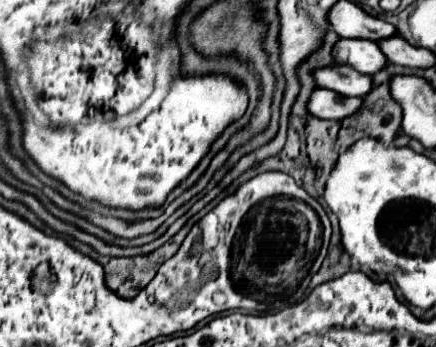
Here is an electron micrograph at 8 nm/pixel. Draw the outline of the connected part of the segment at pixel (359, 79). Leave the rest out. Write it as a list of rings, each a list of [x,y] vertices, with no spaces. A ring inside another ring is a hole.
[[[331,66],[315,72],[315,80],[321,88],[335,90],[343,96],[365,96],[371,92],[371,76],[355,72],[349,66]]]

